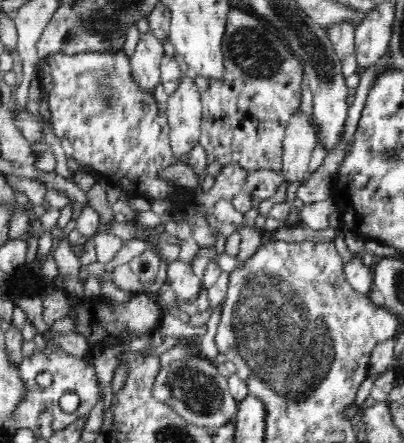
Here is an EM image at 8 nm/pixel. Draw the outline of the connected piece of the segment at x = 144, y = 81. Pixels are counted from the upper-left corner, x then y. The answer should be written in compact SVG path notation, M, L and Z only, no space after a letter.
M149 30L140 34L130 62L131 73L142 90L154 91L161 81L160 62L165 55L162 45Z

